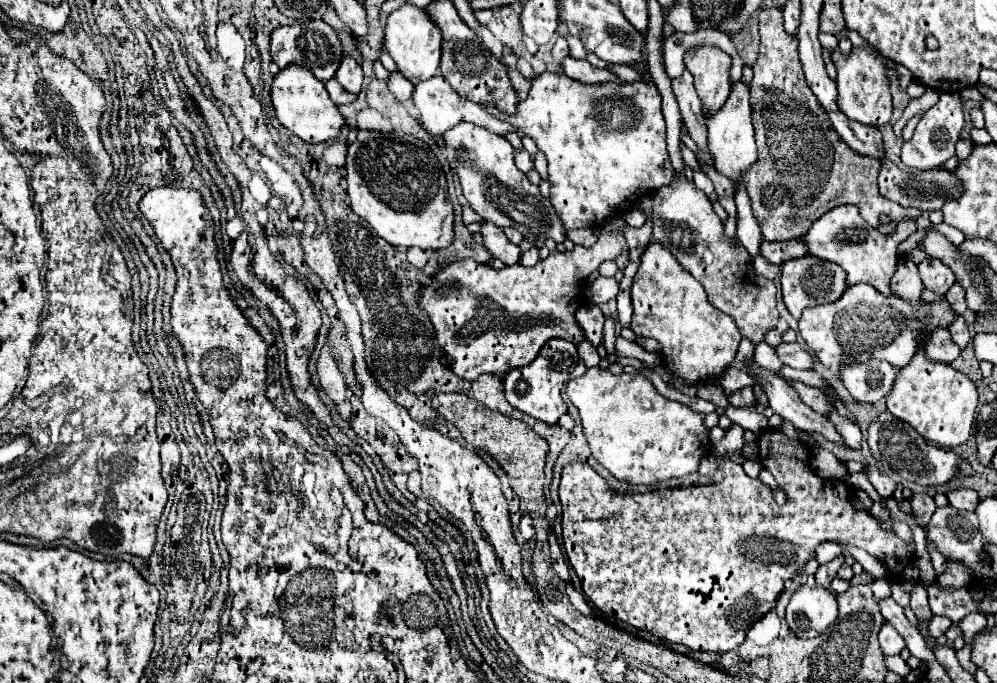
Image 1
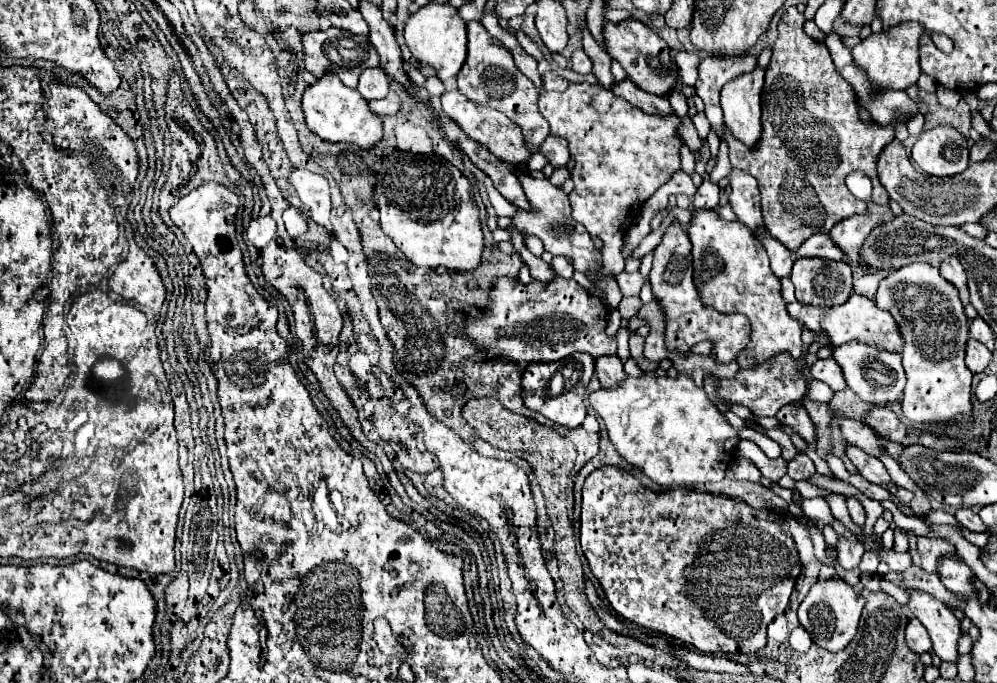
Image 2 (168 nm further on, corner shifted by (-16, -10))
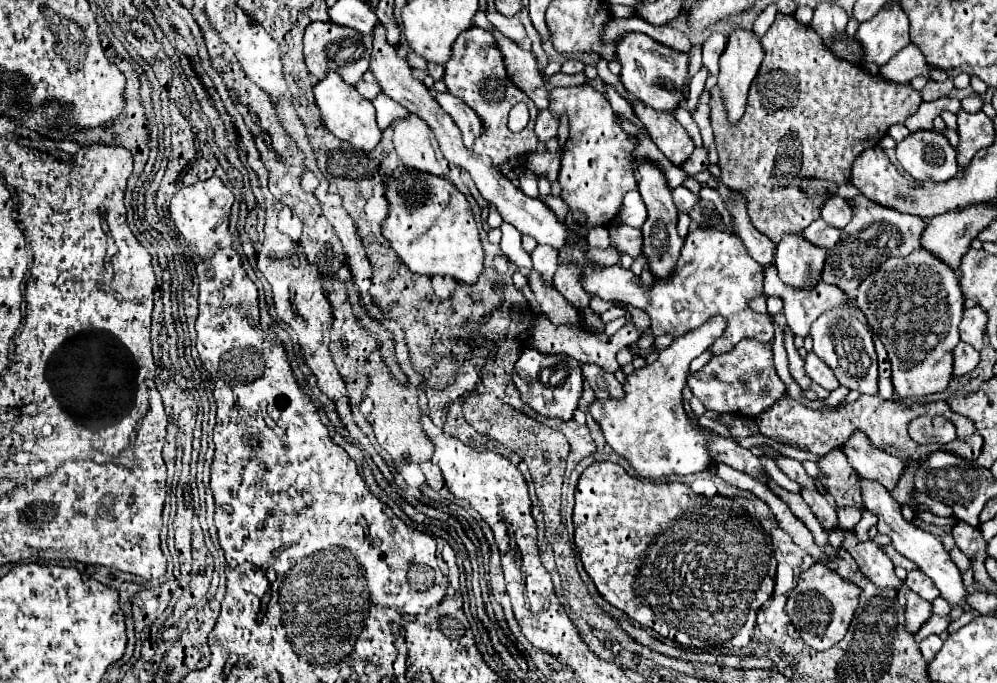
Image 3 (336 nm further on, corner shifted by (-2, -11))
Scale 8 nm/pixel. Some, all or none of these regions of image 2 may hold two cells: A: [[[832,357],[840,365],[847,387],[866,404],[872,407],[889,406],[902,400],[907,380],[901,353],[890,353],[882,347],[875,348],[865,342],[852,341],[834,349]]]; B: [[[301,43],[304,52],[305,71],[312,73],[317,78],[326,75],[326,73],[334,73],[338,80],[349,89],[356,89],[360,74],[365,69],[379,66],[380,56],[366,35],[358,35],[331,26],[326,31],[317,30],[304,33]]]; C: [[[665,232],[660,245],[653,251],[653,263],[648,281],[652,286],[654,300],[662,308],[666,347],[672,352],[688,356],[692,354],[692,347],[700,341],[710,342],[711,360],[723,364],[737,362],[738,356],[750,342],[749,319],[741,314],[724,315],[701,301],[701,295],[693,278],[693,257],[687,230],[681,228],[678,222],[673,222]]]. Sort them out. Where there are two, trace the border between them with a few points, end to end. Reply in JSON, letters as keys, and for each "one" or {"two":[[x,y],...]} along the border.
{"A":"one","B":"one","C":"one"}

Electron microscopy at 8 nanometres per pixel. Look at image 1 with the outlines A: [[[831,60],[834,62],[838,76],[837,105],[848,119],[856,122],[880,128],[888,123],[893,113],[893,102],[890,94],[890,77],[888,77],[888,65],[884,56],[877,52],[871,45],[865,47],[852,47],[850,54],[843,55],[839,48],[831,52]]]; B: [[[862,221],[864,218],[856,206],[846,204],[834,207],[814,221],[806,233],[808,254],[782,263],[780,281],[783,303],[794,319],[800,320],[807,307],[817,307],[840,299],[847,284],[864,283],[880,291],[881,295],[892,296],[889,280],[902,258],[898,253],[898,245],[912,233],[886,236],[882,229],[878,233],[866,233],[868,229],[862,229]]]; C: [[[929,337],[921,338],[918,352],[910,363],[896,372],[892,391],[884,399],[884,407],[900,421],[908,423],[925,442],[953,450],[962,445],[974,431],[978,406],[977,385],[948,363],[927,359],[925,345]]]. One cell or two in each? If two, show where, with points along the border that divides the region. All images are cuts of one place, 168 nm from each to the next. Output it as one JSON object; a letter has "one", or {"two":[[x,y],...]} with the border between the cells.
{"A":"one","B":{"two":[[808,254],[835,262],[844,271],[847,283]]},"C":"one"}

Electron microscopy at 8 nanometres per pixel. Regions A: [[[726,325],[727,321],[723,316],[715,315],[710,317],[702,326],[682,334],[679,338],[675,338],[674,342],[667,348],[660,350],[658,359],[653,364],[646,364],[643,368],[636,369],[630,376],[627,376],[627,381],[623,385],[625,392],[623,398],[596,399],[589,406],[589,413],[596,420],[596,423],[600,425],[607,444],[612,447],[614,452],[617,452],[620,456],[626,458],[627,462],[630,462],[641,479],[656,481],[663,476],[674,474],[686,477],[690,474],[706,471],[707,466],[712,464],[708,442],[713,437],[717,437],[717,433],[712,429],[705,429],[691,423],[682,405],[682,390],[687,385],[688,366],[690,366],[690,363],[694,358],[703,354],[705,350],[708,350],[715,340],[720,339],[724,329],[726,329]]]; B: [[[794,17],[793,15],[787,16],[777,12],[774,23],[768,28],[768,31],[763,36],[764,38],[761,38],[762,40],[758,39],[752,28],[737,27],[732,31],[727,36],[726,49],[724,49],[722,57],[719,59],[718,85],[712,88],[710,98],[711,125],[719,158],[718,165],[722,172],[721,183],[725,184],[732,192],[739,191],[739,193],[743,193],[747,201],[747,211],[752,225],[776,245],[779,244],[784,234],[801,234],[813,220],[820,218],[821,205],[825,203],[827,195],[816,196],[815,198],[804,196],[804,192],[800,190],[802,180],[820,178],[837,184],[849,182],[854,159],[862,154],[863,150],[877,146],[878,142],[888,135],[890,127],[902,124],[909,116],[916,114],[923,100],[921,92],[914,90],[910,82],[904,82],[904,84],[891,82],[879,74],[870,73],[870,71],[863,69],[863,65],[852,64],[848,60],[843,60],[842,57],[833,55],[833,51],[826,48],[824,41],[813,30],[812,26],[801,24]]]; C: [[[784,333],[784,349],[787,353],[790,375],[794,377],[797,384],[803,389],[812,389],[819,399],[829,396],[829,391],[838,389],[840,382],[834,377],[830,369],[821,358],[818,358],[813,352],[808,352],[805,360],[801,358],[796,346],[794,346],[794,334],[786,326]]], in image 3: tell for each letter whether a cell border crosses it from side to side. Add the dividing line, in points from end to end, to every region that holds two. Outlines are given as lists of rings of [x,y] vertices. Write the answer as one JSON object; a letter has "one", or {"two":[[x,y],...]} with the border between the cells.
{"A":"one","B":{"two":[[761,40],[764,56],[749,85],[741,116],[734,122],[727,118],[717,85]]},"C":{"two":[[805,360],[805,373],[819,385],[829,390]]}}

